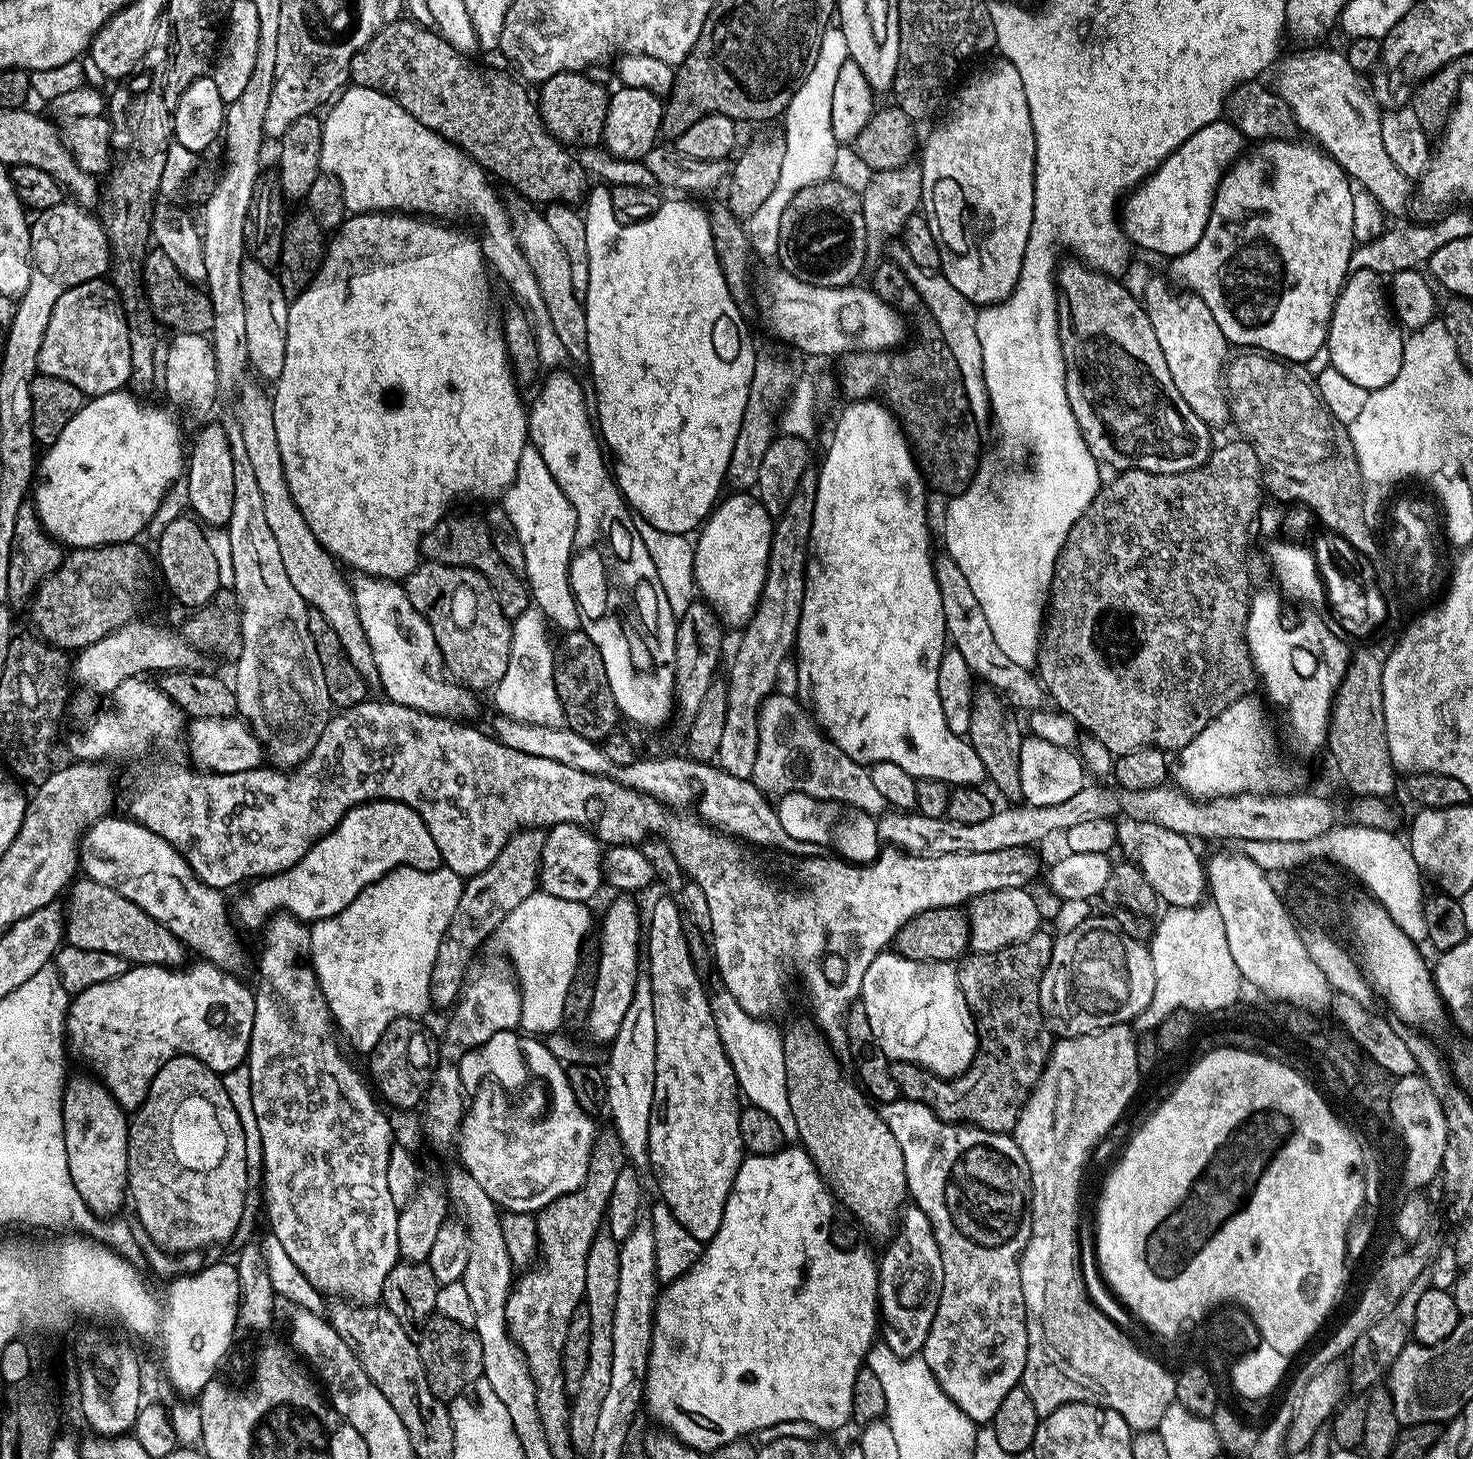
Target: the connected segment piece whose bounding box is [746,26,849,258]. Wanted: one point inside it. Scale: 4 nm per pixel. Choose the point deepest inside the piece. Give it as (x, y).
(810, 157)

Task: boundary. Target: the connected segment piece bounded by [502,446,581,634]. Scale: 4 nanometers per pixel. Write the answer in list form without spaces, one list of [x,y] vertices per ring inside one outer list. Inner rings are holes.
[[[529,446],[522,450],[514,482],[502,497],[502,507],[510,514],[510,522],[514,522],[514,530],[518,530],[518,542],[522,542],[522,554],[526,554],[523,575],[535,607],[541,608],[553,629],[561,628],[564,634],[580,630],[580,611],[576,609],[568,580],[576,511],[558,482],[554,482],[554,474],[550,474],[536,448]]]

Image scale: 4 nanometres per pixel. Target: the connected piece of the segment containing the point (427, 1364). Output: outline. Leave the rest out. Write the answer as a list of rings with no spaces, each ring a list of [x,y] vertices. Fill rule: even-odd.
[[[434,1314],[427,1320],[418,1334],[417,1348],[424,1370],[428,1373],[427,1384],[439,1400],[452,1401],[484,1373],[482,1344],[475,1331],[445,1316]]]

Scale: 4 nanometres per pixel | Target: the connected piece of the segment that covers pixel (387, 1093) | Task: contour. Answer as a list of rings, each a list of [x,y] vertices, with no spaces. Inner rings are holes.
[[[403,1016],[394,1022],[390,1022],[390,1026],[386,1026],[386,1030],[382,1030],[382,1038],[378,1038],[374,1050],[367,1057],[368,1068],[376,1075],[376,1080],[380,1083],[380,1088],[384,1091],[384,1096],[393,1105],[396,1110],[416,1110],[421,1107],[422,1101],[428,1091],[429,1084],[434,1079],[434,1069],[438,1063],[436,1057],[436,1044],[438,1048],[438,1040],[432,1037],[430,1029],[424,1025],[423,1019],[414,1016]]]

